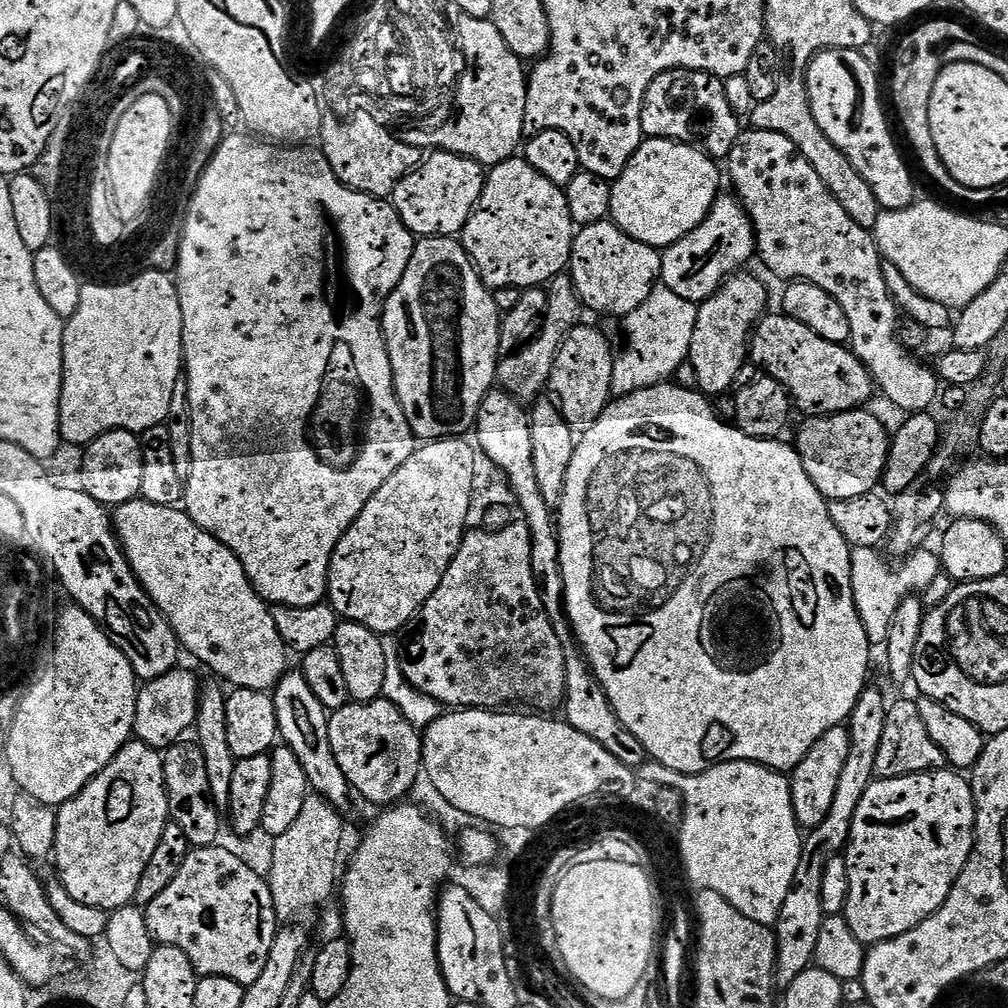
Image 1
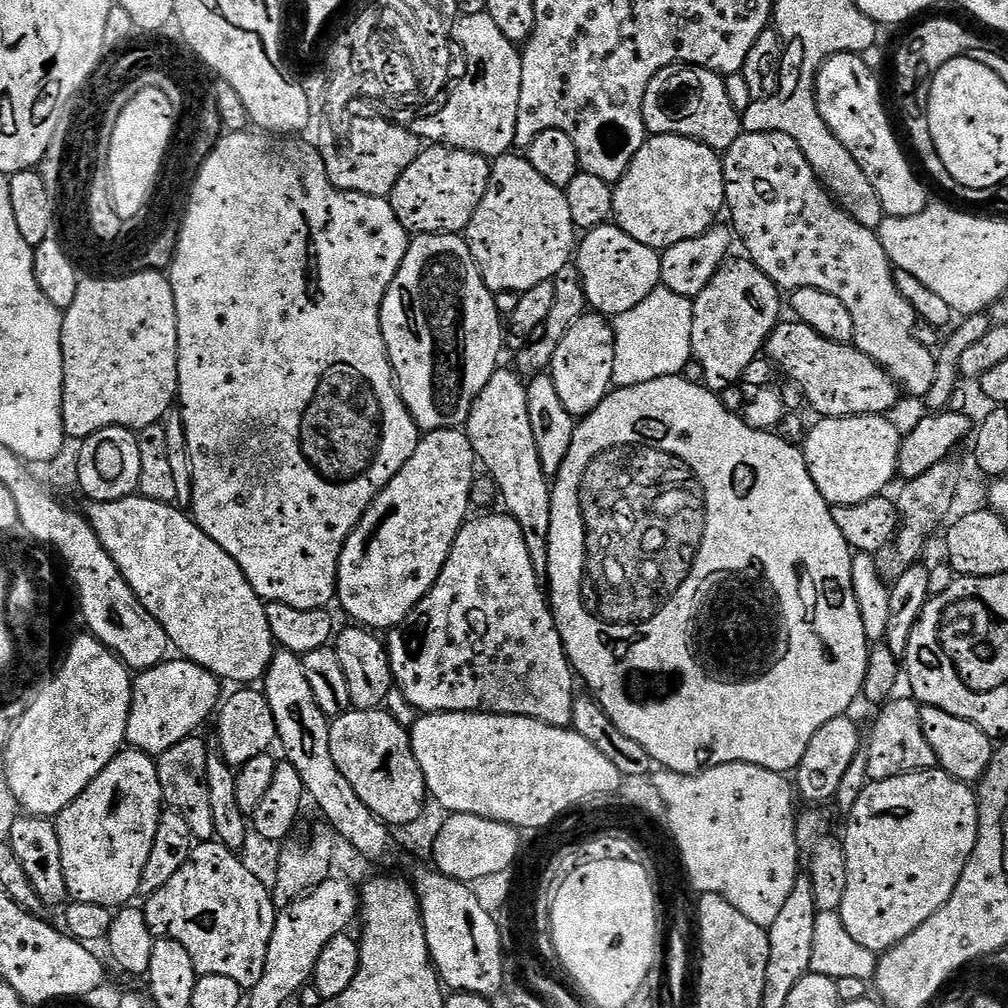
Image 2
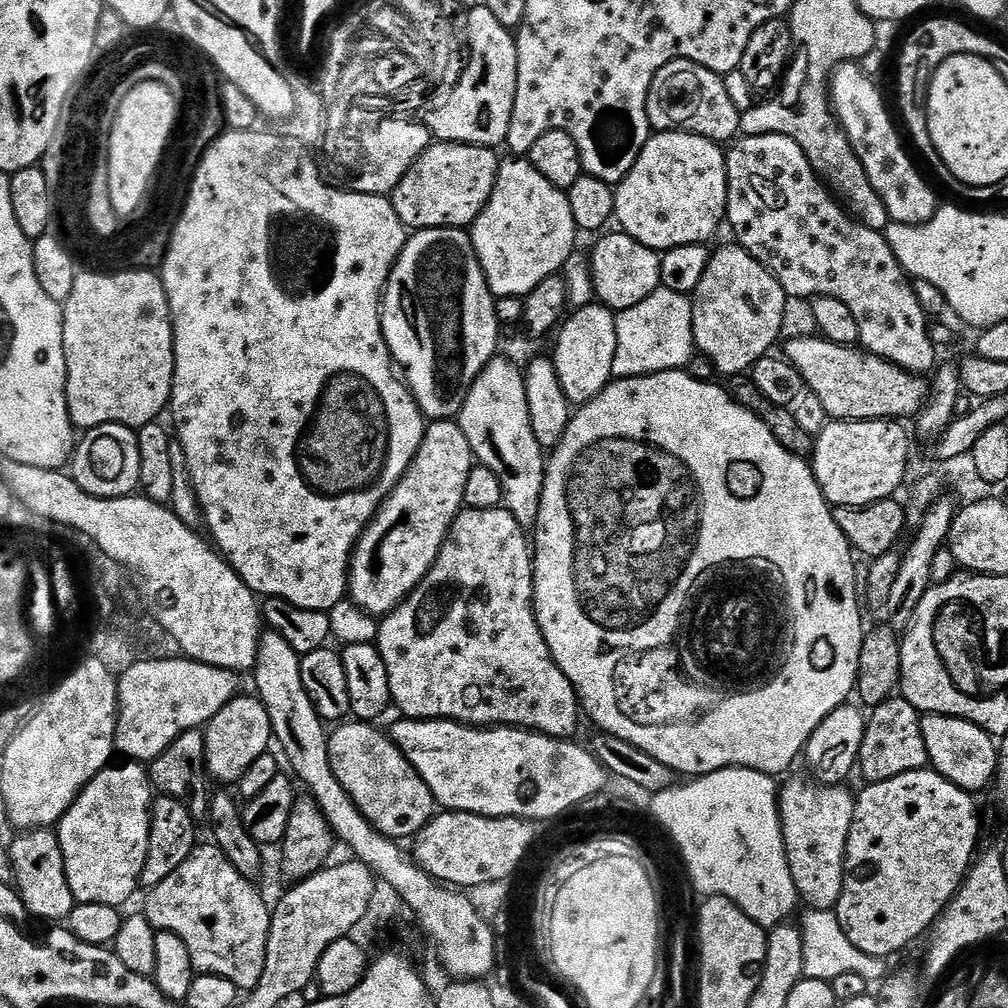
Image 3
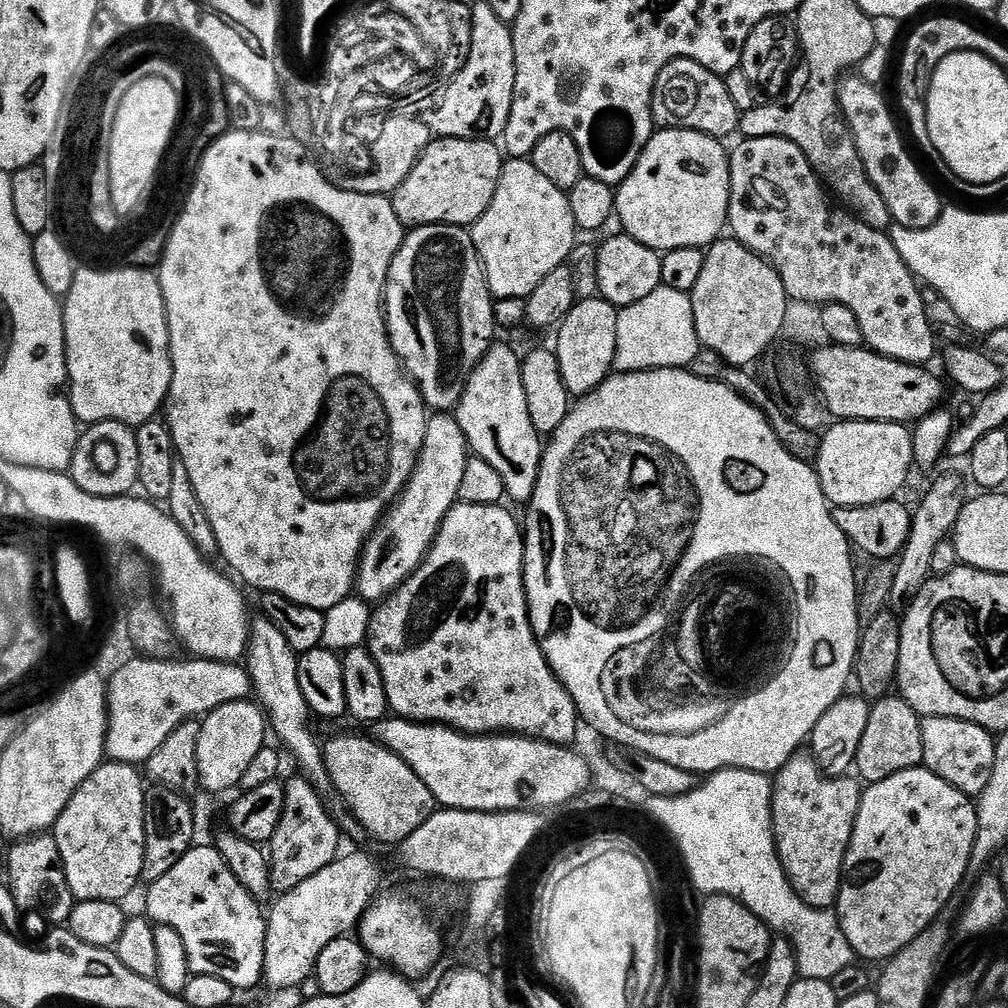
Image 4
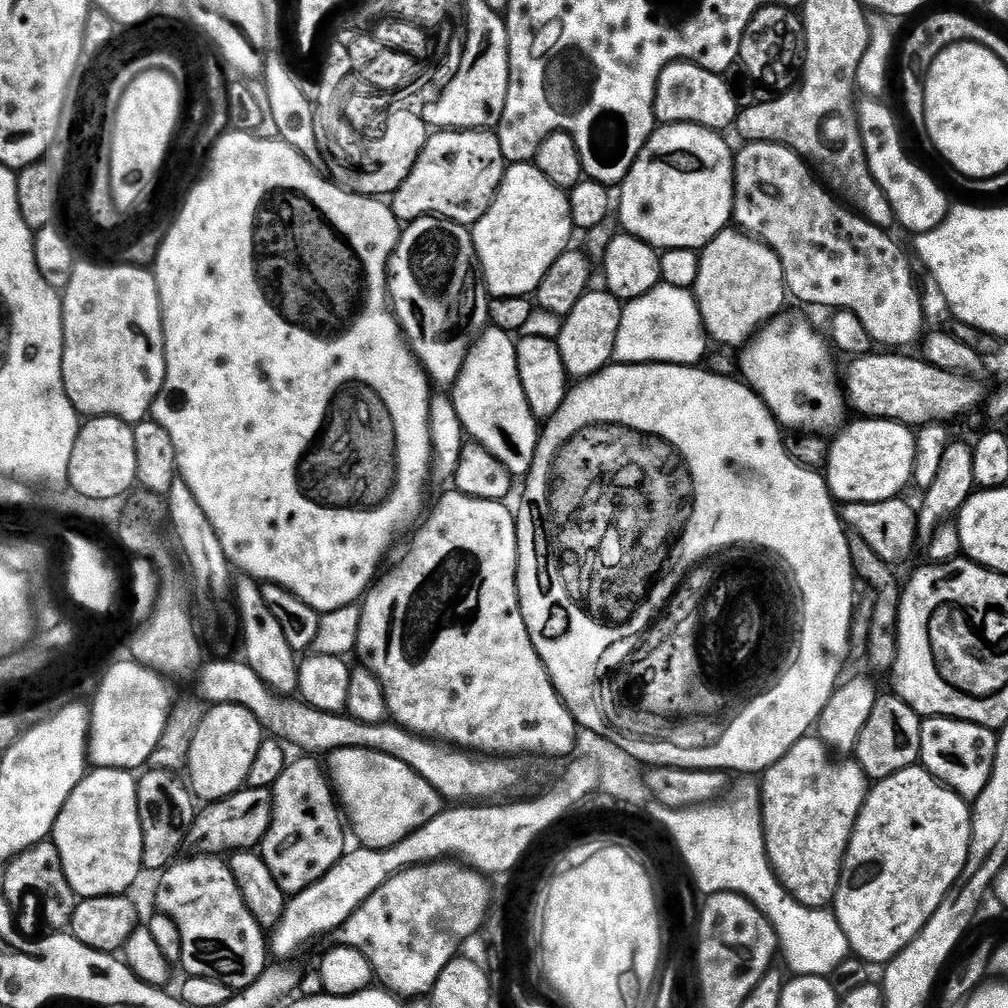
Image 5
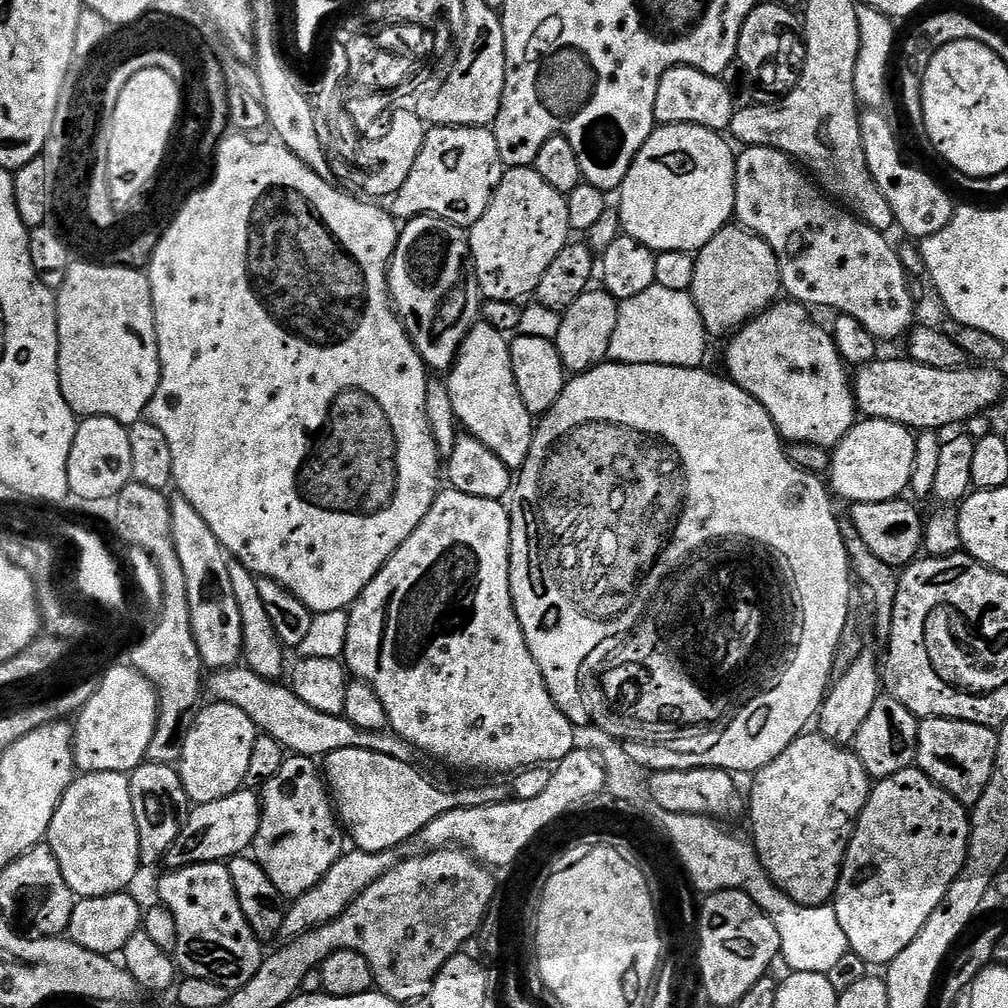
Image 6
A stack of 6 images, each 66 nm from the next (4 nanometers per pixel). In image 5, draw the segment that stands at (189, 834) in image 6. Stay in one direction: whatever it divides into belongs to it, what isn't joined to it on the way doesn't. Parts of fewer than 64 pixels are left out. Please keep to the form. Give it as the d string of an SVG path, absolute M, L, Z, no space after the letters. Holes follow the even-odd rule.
M243 787L225 800L207 805L199 813L188 835L188 844L200 854L231 854L237 850L256 850L272 825L274 798L271 788ZM225 851L225 852L224 852Z

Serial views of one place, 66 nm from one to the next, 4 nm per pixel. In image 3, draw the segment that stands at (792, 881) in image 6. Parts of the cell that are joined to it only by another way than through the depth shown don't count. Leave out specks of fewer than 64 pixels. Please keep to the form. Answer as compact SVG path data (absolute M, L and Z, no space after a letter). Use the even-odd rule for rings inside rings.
M792 780L779 789L780 821L784 827L784 841L788 847L788 861L794 878L797 897L818 912L830 912L842 898L844 885L844 855L848 845L850 826L854 822L856 796L847 792L844 786L829 786L819 782L807 784L804 780Z

